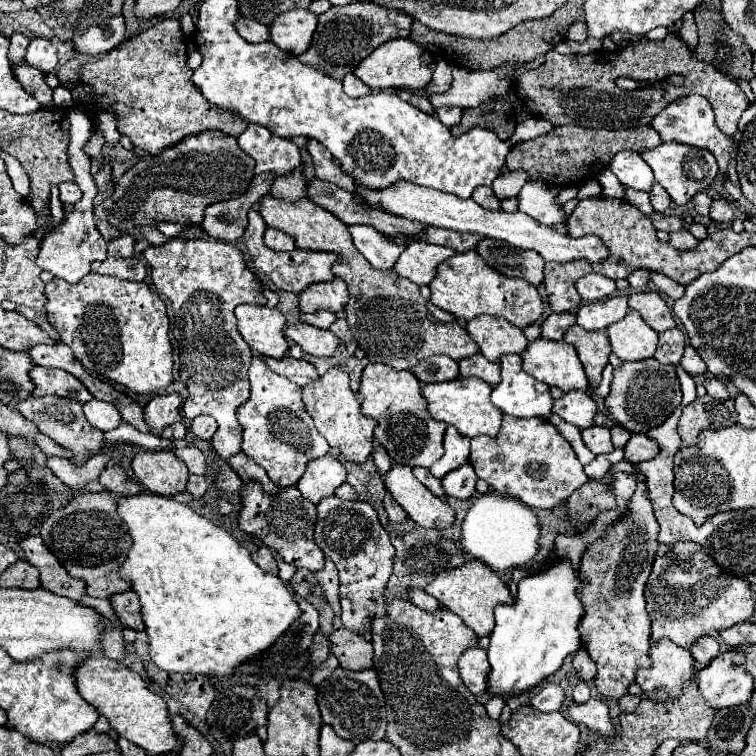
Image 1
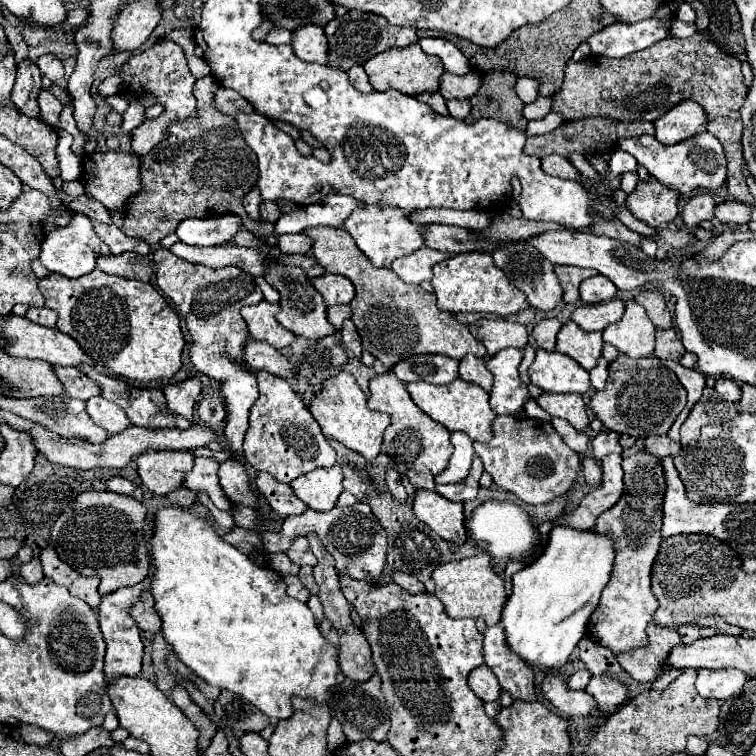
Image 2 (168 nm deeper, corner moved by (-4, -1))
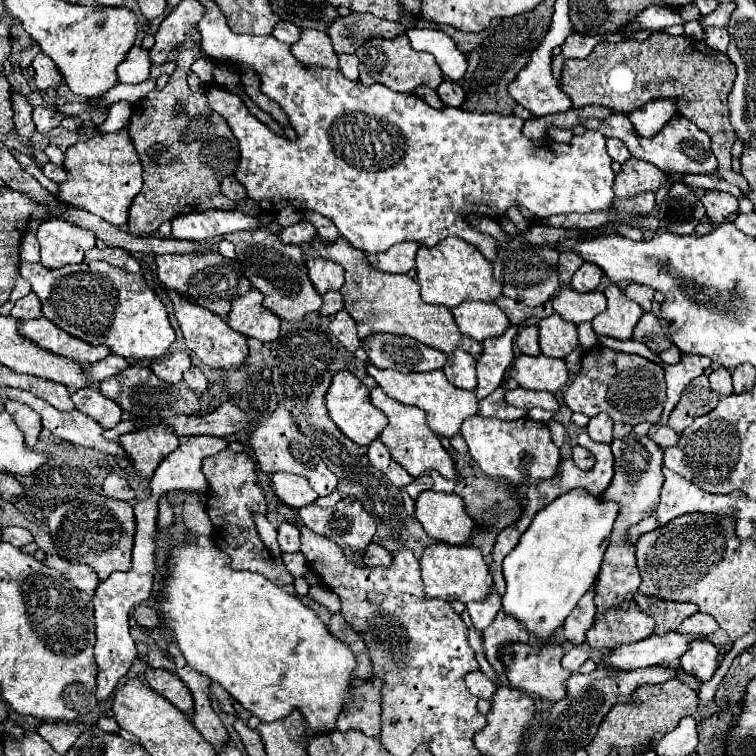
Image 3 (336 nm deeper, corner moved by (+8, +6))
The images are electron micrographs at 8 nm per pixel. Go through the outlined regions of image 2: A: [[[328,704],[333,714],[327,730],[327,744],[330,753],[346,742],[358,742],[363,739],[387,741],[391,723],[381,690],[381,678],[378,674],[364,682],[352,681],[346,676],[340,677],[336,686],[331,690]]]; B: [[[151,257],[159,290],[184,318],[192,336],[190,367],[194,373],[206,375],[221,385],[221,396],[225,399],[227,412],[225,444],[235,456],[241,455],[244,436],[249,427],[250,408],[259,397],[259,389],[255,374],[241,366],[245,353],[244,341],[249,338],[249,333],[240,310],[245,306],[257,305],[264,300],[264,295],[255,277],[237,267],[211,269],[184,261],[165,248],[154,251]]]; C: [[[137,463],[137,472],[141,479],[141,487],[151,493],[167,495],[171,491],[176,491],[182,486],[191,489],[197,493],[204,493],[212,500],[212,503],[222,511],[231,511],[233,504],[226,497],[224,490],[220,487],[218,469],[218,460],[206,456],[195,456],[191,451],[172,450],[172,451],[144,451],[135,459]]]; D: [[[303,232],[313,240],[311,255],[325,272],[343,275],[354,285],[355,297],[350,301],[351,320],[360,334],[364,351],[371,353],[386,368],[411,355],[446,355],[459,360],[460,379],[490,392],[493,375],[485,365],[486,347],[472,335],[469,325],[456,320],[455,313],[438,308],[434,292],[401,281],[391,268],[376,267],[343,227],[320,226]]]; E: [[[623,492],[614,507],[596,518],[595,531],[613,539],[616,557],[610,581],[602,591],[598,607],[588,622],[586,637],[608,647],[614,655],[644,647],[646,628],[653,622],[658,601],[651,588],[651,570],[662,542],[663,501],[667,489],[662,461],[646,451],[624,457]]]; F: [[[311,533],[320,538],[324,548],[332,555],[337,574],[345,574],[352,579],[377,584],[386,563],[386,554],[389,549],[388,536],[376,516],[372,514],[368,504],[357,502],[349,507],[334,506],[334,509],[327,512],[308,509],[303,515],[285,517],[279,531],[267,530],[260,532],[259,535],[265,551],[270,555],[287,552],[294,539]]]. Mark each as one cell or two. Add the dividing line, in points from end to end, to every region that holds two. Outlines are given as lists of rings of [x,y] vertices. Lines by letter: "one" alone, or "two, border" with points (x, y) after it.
A: two, border (333, 718), (341, 725), (347, 741)
B: one
C: two, border (195, 456), (193, 464), (183, 475), (181, 481), (183, 485)
D: two, border (485, 358), (468, 353), (459, 360)
E: one
F: one

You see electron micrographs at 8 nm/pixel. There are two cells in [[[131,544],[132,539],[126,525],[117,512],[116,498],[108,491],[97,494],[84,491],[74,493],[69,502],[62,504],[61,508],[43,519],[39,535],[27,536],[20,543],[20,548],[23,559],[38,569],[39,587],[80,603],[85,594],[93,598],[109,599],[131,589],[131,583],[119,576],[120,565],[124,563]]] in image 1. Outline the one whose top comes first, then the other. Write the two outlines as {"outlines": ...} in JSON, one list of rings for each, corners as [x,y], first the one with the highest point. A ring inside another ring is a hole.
{"outlines":[[[[108,491],[74,493],[69,502],[43,519],[39,535],[68,575],[86,583],[86,595],[109,599],[131,589],[131,583],[119,576],[119,568],[126,559],[132,539],[117,512],[116,498]]],[[[40,535],[27,536],[20,543],[23,559],[38,569],[39,587],[54,594],[81,602],[86,594],[86,583],[68,575],[56,556],[44,545]]]]}

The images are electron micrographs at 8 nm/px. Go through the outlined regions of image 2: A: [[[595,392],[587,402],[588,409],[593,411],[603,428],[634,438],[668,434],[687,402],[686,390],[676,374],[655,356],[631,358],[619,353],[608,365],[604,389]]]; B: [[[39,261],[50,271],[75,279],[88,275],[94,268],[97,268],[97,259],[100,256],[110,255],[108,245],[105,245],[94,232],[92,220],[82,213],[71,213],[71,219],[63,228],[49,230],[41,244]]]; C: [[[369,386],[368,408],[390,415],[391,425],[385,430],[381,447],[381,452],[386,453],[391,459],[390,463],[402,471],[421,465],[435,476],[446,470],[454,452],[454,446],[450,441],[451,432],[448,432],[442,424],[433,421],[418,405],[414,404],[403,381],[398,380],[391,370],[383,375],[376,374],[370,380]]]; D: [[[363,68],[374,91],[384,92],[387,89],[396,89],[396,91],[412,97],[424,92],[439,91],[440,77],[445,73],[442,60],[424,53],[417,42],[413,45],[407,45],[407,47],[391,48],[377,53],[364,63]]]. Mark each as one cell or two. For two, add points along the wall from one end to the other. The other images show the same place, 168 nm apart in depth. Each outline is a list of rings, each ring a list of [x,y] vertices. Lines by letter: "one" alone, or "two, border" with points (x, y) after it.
A: one
B: one
C: one
D: one

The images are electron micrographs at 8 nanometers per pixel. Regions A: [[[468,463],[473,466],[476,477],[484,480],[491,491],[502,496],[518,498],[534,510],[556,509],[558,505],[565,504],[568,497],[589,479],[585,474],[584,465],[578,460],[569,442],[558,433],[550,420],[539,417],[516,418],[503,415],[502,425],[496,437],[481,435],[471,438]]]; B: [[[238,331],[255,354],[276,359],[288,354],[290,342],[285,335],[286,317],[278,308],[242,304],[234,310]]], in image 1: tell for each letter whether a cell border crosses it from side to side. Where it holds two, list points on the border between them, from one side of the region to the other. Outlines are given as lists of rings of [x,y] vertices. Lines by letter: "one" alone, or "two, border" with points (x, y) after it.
A: one
B: one

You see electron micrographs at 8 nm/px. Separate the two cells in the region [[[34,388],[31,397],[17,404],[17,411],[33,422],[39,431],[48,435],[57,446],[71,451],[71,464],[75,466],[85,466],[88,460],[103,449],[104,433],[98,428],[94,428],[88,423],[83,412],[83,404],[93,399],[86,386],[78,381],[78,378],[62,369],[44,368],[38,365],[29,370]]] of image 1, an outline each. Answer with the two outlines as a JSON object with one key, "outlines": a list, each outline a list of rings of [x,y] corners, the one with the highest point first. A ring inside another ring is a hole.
{"outlines":[[[[38,365],[29,370],[34,388],[31,397],[56,396],[70,398],[79,404],[86,404],[93,399],[86,386],[78,381],[78,378],[62,369],[44,368]]],[[[56,396],[28,397],[17,404],[17,411],[33,422],[39,431],[48,435],[57,446],[71,451],[71,464],[75,466],[85,466],[88,460],[97,453],[97,450],[103,449],[104,433],[98,428],[94,428],[88,423],[86,415],[83,412],[83,405],[70,398],[59,398]]]]}

